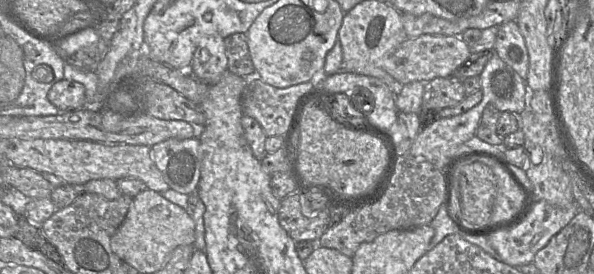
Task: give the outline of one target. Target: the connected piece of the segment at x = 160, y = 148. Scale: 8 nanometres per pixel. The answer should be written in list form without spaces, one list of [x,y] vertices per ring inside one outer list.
[[[197,137],[168,138],[151,146],[150,150],[170,188],[187,195],[197,189],[201,170],[201,146]]]

